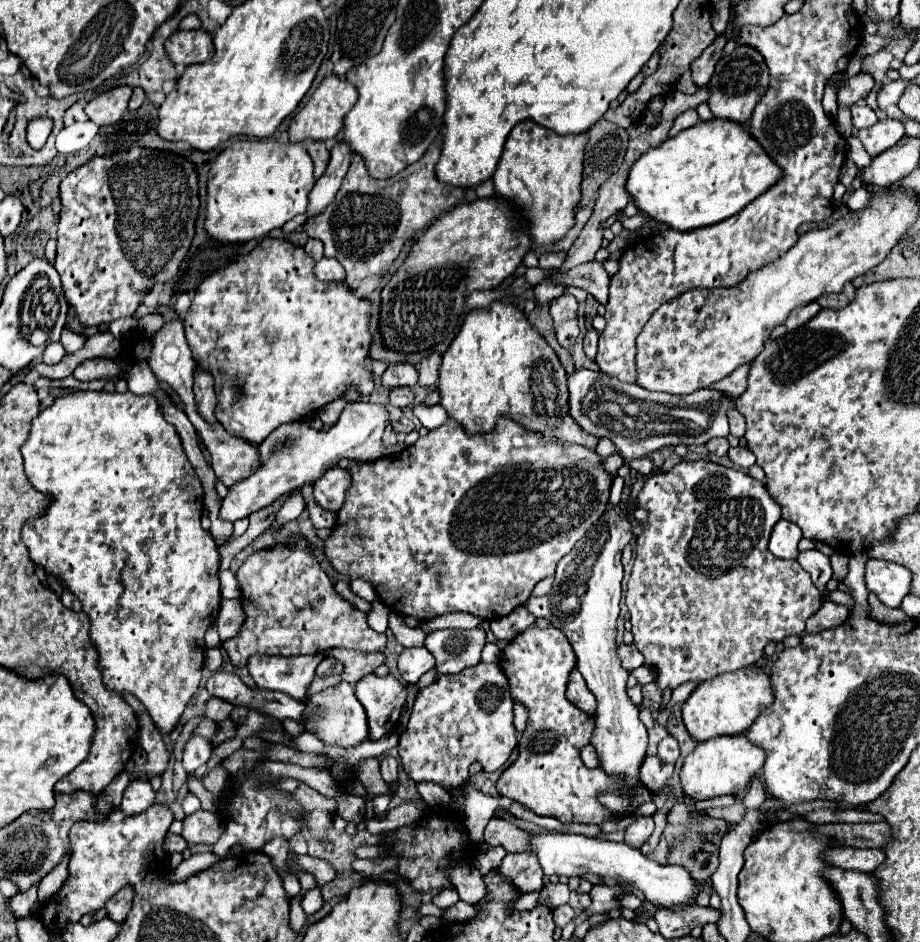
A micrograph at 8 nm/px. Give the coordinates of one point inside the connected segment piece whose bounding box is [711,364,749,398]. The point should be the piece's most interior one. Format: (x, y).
(733, 386)

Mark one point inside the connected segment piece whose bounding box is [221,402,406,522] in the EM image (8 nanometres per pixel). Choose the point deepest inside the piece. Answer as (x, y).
(294, 454)

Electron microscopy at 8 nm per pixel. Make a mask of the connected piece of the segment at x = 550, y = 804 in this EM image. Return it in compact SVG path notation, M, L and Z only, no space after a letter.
M551 624L547 628L529 626L499 654L499 666L509 680L511 698L529 710L529 720L519 740L519 756L497 780L497 790L537 816L551 816L559 822L601 824L613 816L595 796L597 790L611 788L613 782L607 780L609 776L605 772L587 768L579 758L579 750L591 740L595 722L593 716L587 716L565 698L567 680L575 664L577 660L569 640Z

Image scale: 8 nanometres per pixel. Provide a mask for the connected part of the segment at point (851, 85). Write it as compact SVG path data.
M861 72L861 74L849 78L849 80L841 86L841 90L837 92L837 104L849 108L849 106L857 104L859 100L863 100L863 98L871 92L873 86L875 86L873 78L871 78L869 74L863 74L863 72Z

